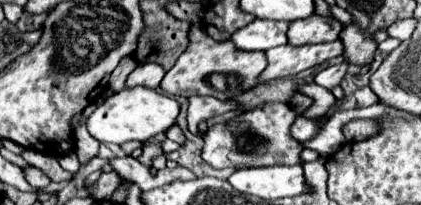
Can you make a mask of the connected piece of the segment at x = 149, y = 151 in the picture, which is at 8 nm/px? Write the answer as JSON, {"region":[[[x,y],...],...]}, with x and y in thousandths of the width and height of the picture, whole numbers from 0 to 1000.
{"region":[[[390,644],[390,649],[378,649],[375,659],[371,659],[371,668],[363,668],[361,678],[347,688],[340,707],[340,746],[328,771],[328,780],[337,800],[359,815],[363,771],[387,746],[380,707],[385,688],[392,683],[394,683],[394,659]]]}

